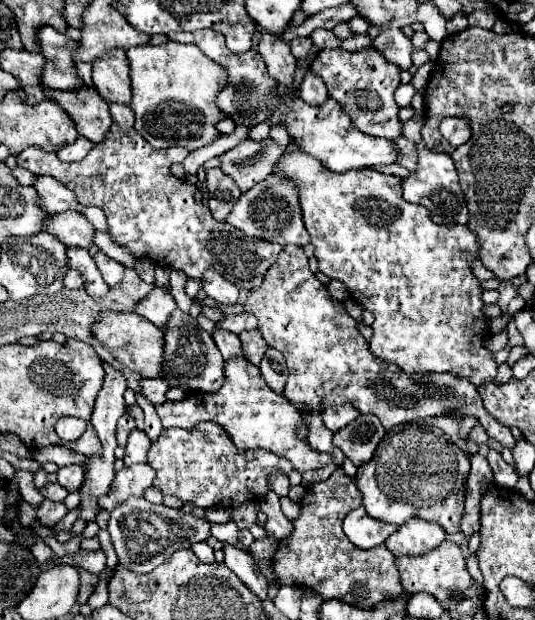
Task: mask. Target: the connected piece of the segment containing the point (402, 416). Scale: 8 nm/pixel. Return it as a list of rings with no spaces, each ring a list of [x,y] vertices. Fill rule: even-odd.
[[[283,248],[279,260],[265,274],[263,286],[251,290],[245,310],[257,316],[265,342],[285,354],[289,368],[285,396],[295,408],[299,408],[299,412],[309,416],[309,444],[315,450],[333,456],[332,464],[302,474],[302,486],[309,487],[327,480],[344,461],[343,452],[331,442],[333,434],[321,420],[327,406],[341,402],[351,402],[361,414],[377,416],[385,428],[441,414],[457,414],[461,418],[475,416],[491,438],[507,448],[515,446],[511,430],[497,424],[497,420],[485,412],[481,396],[469,380],[449,376],[449,372],[441,376],[425,376],[425,380],[413,380],[413,376],[405,376],[401,368],[391,368],[391,364],[373,360],[373,352],[369,352],[367,340],[357,330],[357,322],[345,312],[341,302],[329,296],[327,288],[309,270],[303,248]]]

